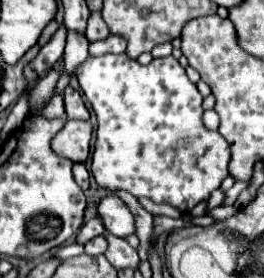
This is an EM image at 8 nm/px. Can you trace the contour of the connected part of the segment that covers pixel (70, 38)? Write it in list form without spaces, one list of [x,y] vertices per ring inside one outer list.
[[[67,30],[67,46],[65,46],[65,56],[63,56],[65,74],[57,82],[57,90],[55,92],[63,92],[65,90],[65,86],[69,84],[69,78],[73,76],[73,70],[77,68],[77,64],[81,64],[89,56],[87,46],[89,46],[89,40],[83,34],[79,34],[75,30]]]

